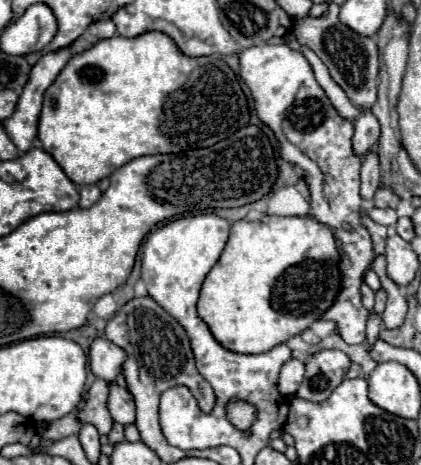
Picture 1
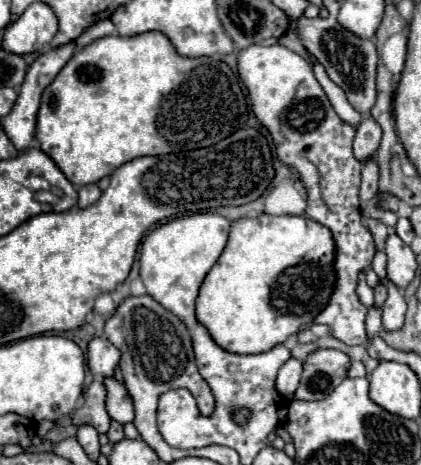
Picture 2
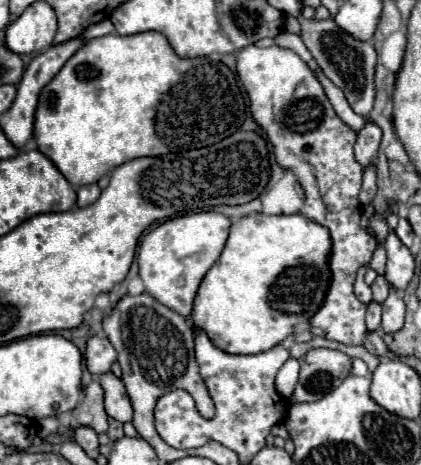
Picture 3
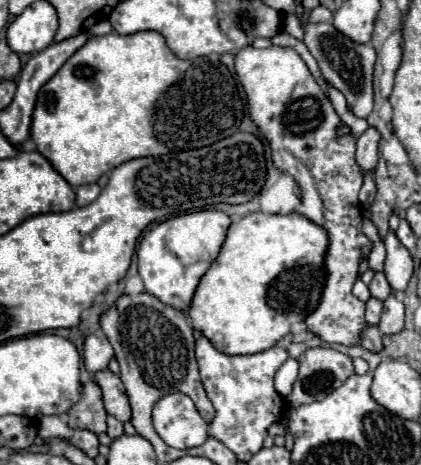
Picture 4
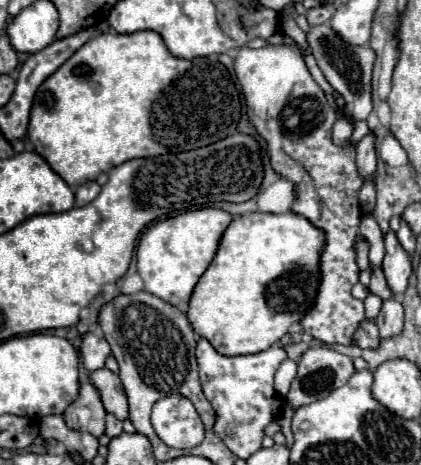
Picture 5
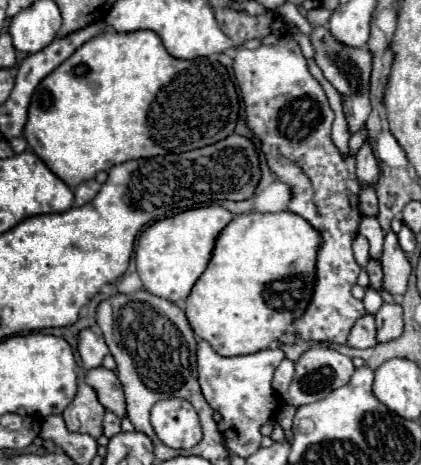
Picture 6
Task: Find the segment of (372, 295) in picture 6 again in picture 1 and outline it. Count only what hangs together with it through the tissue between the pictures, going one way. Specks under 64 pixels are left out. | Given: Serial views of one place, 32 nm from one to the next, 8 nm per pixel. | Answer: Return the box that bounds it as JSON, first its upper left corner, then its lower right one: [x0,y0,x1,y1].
[366,314,380,348]

